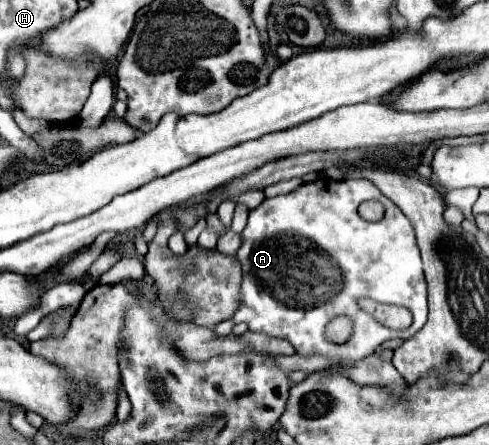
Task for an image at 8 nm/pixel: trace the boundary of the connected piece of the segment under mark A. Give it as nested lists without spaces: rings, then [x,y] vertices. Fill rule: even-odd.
[[[320,177],[312,183],[300,185],[296,191],[288,195],[276,195],[264,199],[256,209],[250,209],[248,223],[242,231],[242,245],[236,253],[238,261],[242,263],[242,289],[240,289],[240,307],[234,313],[234,323],[246,323],[250,331],[266,333],[278,339],[286,339],[294,345],[296,353],[302,357],[310,355],[324,355],[334,361],[358,361],[372,355],[384,341],[388,339],[410,339],[416,331],[420,331],[426,323],[428,307],[426,307],[426,279],[420,261],[420,249],[416,247],[416,237],[412,225],[402,215],[402,211],[384,195],[380,195],[378,187],[372,187],[368,181],[356,179],[342,179],[334,181],[328,177]],[[376,199],[384,205],[384,217],[376,223],[364,221],[358,215],[358,205],[362,201]],[[350,293],[356,293],[352,297]],[[366,297],[386,303],[386,305],[400,305],[406,307],[414,323],[406,331],[392,331],[380,325],[372,315],[362,311],[356,299]],[[338,315],[346,315],[354,321],[352,339],[344,345],[334,345],[324,335],[324,325]]]

